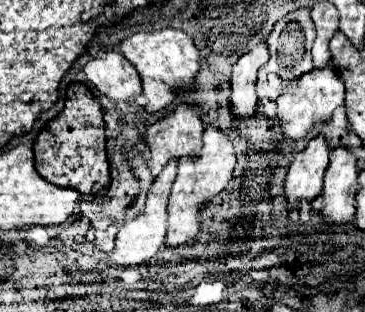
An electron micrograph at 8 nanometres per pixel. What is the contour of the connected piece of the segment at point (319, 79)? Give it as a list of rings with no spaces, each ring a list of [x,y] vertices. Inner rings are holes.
[[[329,64],[329,68],[325,68],[325,70],[311,70],[309,74],[301,76],[301,80],[291,82],[289,92],[283,94],[281,98],[277,98],[277,120],[279,120],[285,140],[297,142],[297,140],[305,138],[307,132],[315,124],[329,122],[333,116],[333,110],[343,104],[345,86],[341,84],[341,76],[337,76],[335,72],[337,70],[333,68],[333,64]]]

